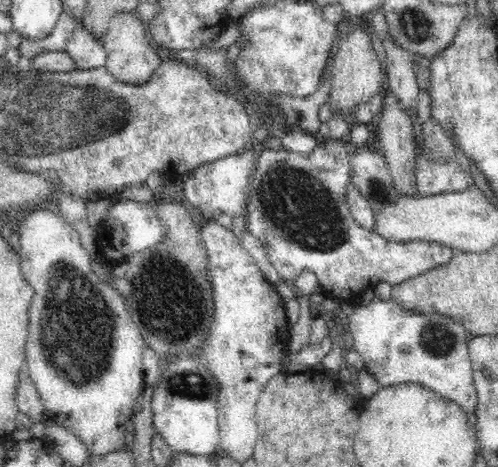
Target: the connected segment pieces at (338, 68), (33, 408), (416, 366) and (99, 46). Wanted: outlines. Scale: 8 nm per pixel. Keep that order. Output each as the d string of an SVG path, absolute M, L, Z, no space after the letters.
M360 26L348 34L341 35L338 51L333 56L334 64L331 70L331 90L329 100L319 108L320 122L326 122L334 114L340 114L350 120L355 112L355 106L368 102L372 96L383 94L382 82L384 72L382 64L372 41L368 35L368 28Z
M23 367L18 374L18 388L16 388L16 402L20 413L32 419L34 424L40 424L48 419L44 406L38 396L29 371Z
M374 298L367 305L359 305L356 301L353 301L352 304L354 311L347 320L349 331L354 337L353 349L363 359L364 368L374 375L378 383L382 386L416 383L454 401L467 414L475 413L478 395L474 386L473 368L469 357L468 331L462 324L434 310L418 312L405 309L392 299Z
M82 22L75 26L66 48L78 70L94 70L105 66L107 62L107 52L103 43L86 31Z

